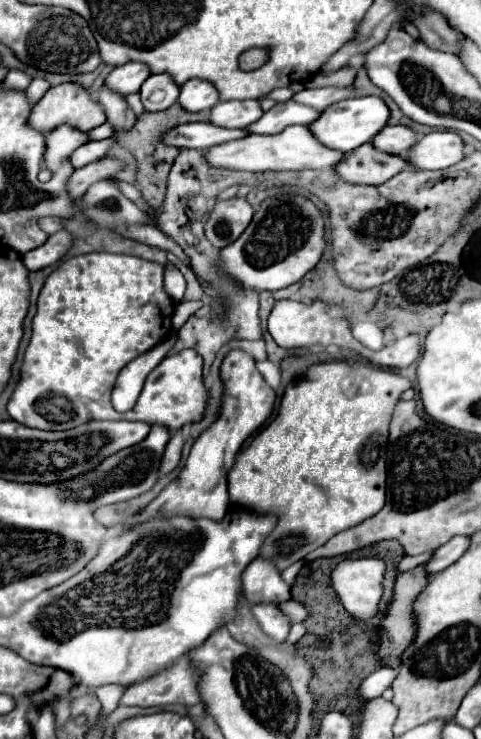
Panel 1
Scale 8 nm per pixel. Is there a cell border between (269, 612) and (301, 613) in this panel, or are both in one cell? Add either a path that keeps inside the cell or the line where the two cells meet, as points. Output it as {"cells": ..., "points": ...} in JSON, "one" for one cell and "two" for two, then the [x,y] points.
{"cells":"two","points":[[281,603],[282,610],[286,611],[289,614],[291,621],[294,622],[294,624]]}

